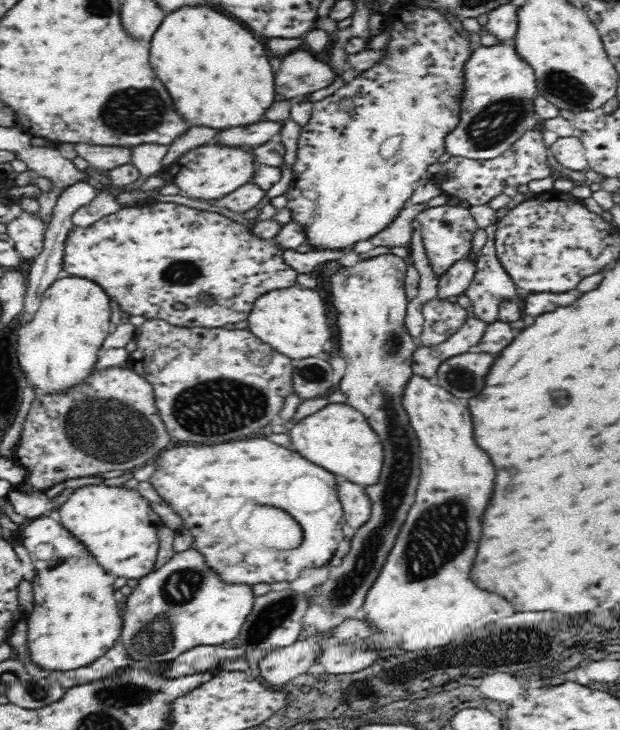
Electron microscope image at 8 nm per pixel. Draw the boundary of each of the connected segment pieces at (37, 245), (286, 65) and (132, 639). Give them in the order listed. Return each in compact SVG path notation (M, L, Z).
M25 211L7 224L7 234L23 260L33 260L42 253L45 230L39 214Z
M300 48L276 64L275 91L277 100L310 94L330 86L338 75L324 57L316 57L310 50Z
M194 549L175 553L161 568L139 578L132 589L130 595L121 599L123 627L120 630L120 642L131 660L161 667L195 646L224 646L236 638L252 610L255 598L252 586L220 581L218 573L206 567L202 553Z

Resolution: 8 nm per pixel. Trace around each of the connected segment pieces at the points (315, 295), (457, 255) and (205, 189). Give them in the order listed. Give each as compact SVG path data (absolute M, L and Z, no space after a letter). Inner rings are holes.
M288 286L270 290L254 300L252 310L246 318L247 329L254 332L262 342L274 346L274 350L280 354L289 359L300 360L315 357L329 348L334 332L326 322L326 314L326 304L317 291L300 286Z
M448 204L428 207L417 214L415 219L421 224L419 230L426 253L434 272L439 277L452 266L452 263L458 262L460 258L466 258L471 253L472 236L479 226L469 209L461 205Z
M212 144L203 145L183 154L168 166L164 166L162 173L170 183L185 192L189 198L208 201L221 199L244 184L251 183L257 165L250 149L223 148Z

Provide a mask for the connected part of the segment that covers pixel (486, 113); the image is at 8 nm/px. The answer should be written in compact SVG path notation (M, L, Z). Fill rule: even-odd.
M500 43L476 48L466 60L462 75L460 121L445 138L445 150L452 157L481 161L496 158L510 149L526 130L544 121L536 117L532 101L538 95L534 69L518 56L514 46Z

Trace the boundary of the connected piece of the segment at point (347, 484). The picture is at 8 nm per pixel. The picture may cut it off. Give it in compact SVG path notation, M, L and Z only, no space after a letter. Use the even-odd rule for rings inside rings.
M348 480L336 482L336 496L344 509L344 518L352 528L370 518L371 502L362 485Z

